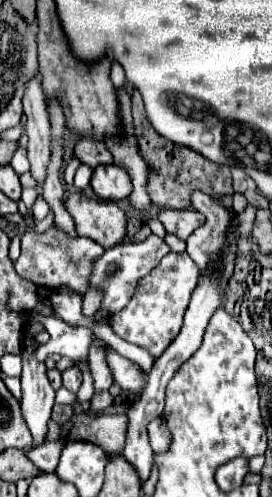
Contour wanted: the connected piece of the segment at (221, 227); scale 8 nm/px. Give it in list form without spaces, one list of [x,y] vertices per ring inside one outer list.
[[[192,190],[190,204],[206,216],[206,222],[186,240],[186,252],[198,264],[200,270],[206,270],[208,262],[218,256],[226,242],[226,230],[230,226],[232,216],[224,206],[220,206],[214,198],[200,190]]]

